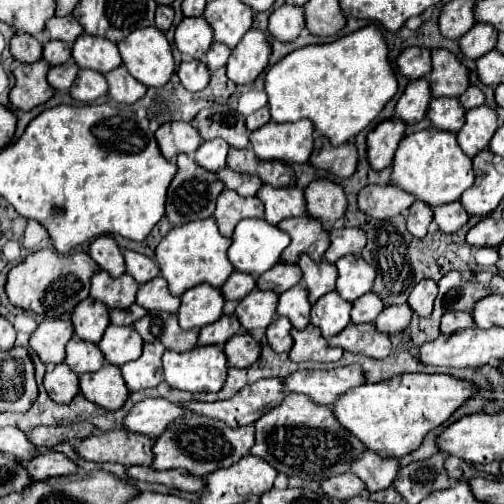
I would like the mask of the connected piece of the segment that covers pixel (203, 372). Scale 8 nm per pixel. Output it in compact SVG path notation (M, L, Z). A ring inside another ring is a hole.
M193 347L191 351L163 353L165 381L181 391L219 391L227 377L223 347Z

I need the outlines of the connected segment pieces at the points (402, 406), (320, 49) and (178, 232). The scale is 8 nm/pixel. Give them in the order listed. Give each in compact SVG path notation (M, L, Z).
M405 373L381 383L359 385L335 401L339 423L381 457L403 457L421 447L425 435L443 425L463 403L479 393L473 381L445 373Z
M367 25L355 33L349 33L333 43L301 47L281 61L277 61L265 75L265 93L269 97L271 119L277 123L309 119L319 135L327 137L333 145L351 141L359 131L363 131L385 103L397 93L397 79L387 61L387 43L379 27Z
M203 219L203 221L191 221L181 227L173 227L157 245L155 249L155 261L159 265L161 277L165 277L169 291L173 295L183 295L189 287L209 283L211 287L221 287L227 277L233 273L233 267L227 259L227 247L231 239L223 237L217 231L215 219Z

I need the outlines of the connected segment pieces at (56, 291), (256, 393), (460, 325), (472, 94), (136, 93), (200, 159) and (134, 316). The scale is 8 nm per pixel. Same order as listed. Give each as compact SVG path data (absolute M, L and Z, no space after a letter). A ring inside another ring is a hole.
M39 249L9 271L5 291L9 301L19 309L47 319L71 319L73 309L89 297L89 281L97 271L99 265L83 251L59 255L55 249Z
M259 379L253 385L243 387L237 395L227 401L215 403L183 403L197 415L207 415L229 423L229 427L243 427L255 423L285 399L285 381L283 379Z
M451 311L445 313L441 319L441 333L443 335L451 335L453 331L461 331L461 329L469 329L473 327L473 315L465 313L465 311Z
M471 85L471 87L467 87L467 91L459 97L459 103L461 105L465 105L467 109L473 109L473 107L479 107L479 105L483 105L483 93L475 87L475 85Z
M123 65L117 67L117 69L113 69L113 71L109 71L109 73L105 75L105 79L107 79L107 83L109 83L107 95L109 95L113 101L123 103L123 105L133 105L133 103L139 101L139 99L145 95L145 91L147 91L147 87L141 85L137 79L133 79Z
M213 139L213 141L203 141L199 149L195 151L195 163L199 167L205 167L209 171L219 171L225 167L225 157L227 157L229 145L223 139Z
M131 305L129 309L113 309L111 311L111 323L113 325L133 325L137 319L141 319L147 311L139 305Z

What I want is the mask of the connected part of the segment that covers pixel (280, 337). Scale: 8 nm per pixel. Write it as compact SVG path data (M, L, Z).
M275 317L273 323L267 327L267 343L269 347L273 347L273 351L283 353L289 351L293 345L293 339L289 335L291 331L291 323L287 317Z

